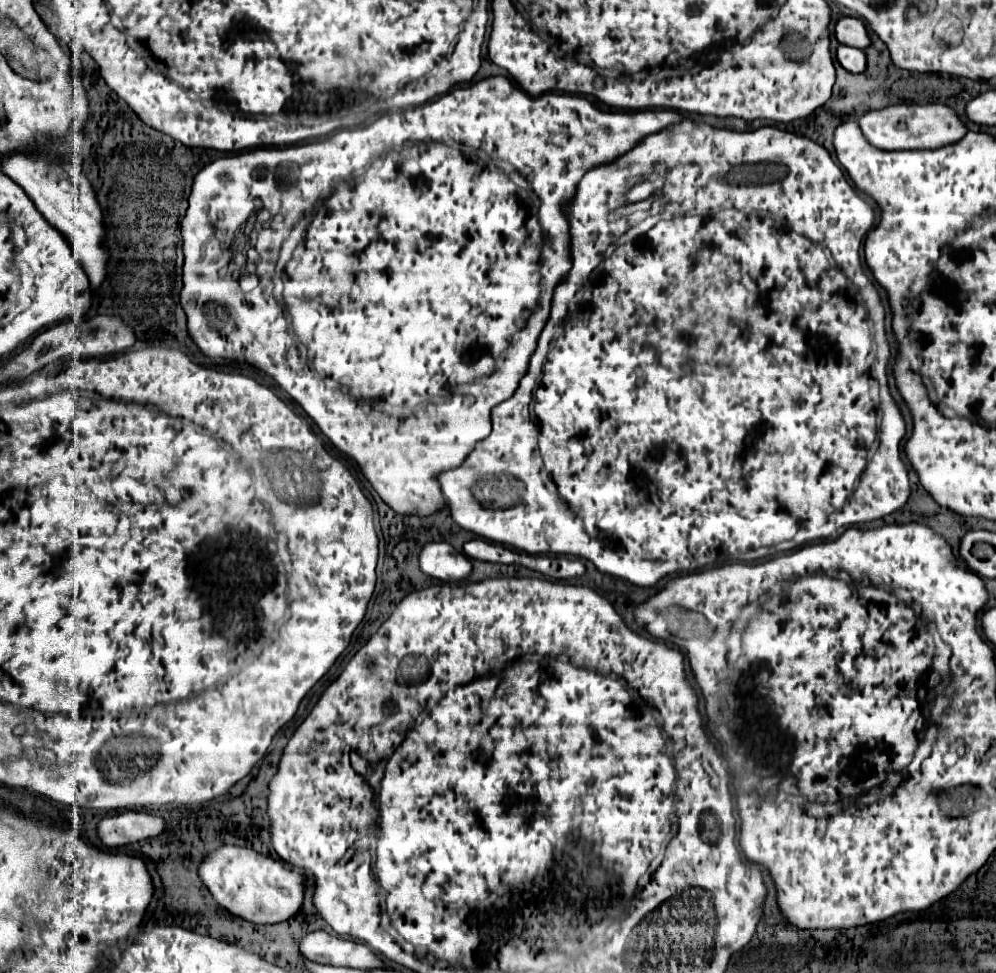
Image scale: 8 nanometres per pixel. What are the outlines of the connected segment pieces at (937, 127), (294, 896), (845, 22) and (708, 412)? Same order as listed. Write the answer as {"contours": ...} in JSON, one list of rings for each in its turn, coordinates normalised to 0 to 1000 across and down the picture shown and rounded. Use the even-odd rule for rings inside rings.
{"contours":[[[[899,107],[887,113],[874,113],[862,121],[862,132],[872,148],[885,154],[929,154],[961,146],[971,138],[961,117],[947,107]]],[[[220,869],[208,876],[200,888],[200,902],[220,931],[254,950],[284,948],[296,941],[304,927],[304,900],[252,872]]],[[[844,16],[840,21],[838,39],[842,41],[842,45],[850,45],[858,49],[872,47],[872,35],[868,25],[862,18],[854,18],[854,16]]],[[[688,121],[646,142],[613,169],[593,173],[579,189],[577,201],[565,216],[573,243],[573,277],[555,300],[553,325],[541,345],[531,380],[517,405],[495,419],[493,446],[479,454],[477,462],[461,481],[447,483],[439,489],[443,506],[451,518],[453,532],[463,543],[531,569],[555,567],[581,571],[593,576],[603,588],[632,596],[638,602],[658,602],[680,588],[696,588],[720,578],[742,573],[744,569],[764,561],[778,561],[796,555],[806,543],[816,543],[824,549],[822,553],[832,553],[842,545],[897,528],[911,518],[915,499],[903,465],[903,456],[909,448],[909,432],[891,393],[891,380],[897,364],[889,341],[889,317],[879,292],[868,284],[862,265],[864,249],[879,230],[879,216],[856,195],[844,173],[826,150],[810,141],[774,129],[756,136],[738,136]],[[632,171],[636,171],[636,179],[623,179],[623,175],[632,175]],[[660,171],[662,179],[668,181],[668,208],[680,211],[684,220],[662,228],[638,247],[617,255],[617,245],[623,240],[619,240],[619,230],[609,228],[611,216],[623,212],[626,199],[630,197],[630,183],[656,179]],[[535,403],[537,430],[533,430],[531,423]],[[535,436],[541,444],[539,462],[543,465],[549,487],[541,487],[543,483],[535,471]],[[879,452],[883,452],[881,465],[870,475]]]]}

